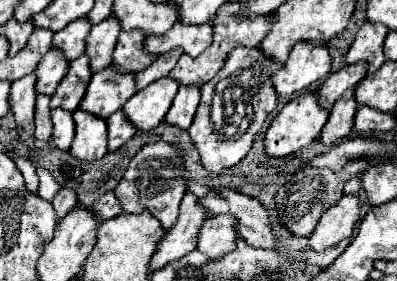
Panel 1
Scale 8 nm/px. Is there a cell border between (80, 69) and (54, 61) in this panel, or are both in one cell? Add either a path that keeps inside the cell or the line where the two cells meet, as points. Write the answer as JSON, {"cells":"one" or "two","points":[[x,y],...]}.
{"cells":"two","points":[[51,96],[56,92],[58,85],[60,85],[60,83],[64,80],[64,77],[66,77],[66,75],[68,74],[70,62]]}

